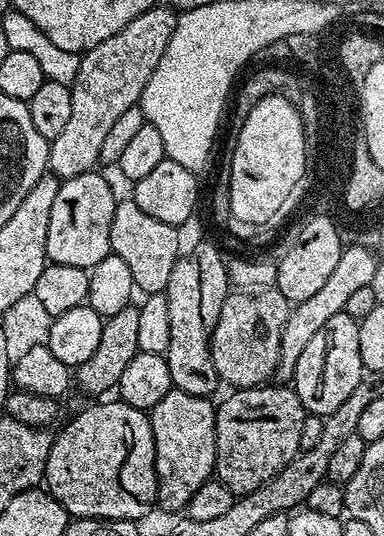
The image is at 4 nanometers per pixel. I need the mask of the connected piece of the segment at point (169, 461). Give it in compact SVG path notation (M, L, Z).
M172 387L149 411L153 443L155 444L155 499L158 508L167 513L182 514L189 499L215 471L215 411L216 406L206 397L189 395Z

